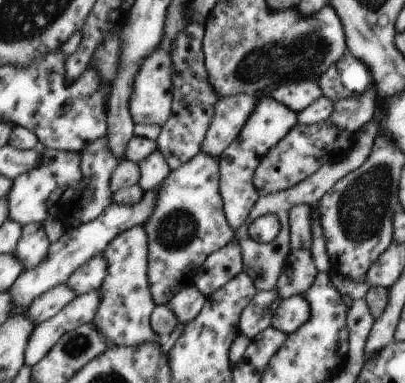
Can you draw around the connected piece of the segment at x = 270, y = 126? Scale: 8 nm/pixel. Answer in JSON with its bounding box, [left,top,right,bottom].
[219,94,297,230]

